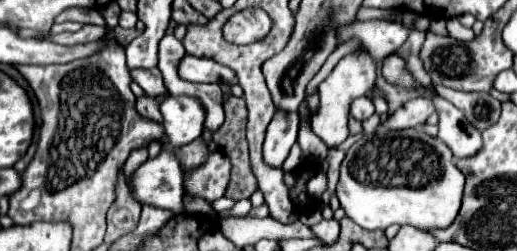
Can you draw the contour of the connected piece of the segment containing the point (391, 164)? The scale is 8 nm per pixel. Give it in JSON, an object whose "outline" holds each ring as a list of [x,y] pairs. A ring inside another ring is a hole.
{"outline":[[[419,128],[379,130],[355,142],[341,162],[337,198],[345,214],[365,230],[409,224],[421,230],[447,228],[461,206],[465,178],[453,164],[451,150]]]}

